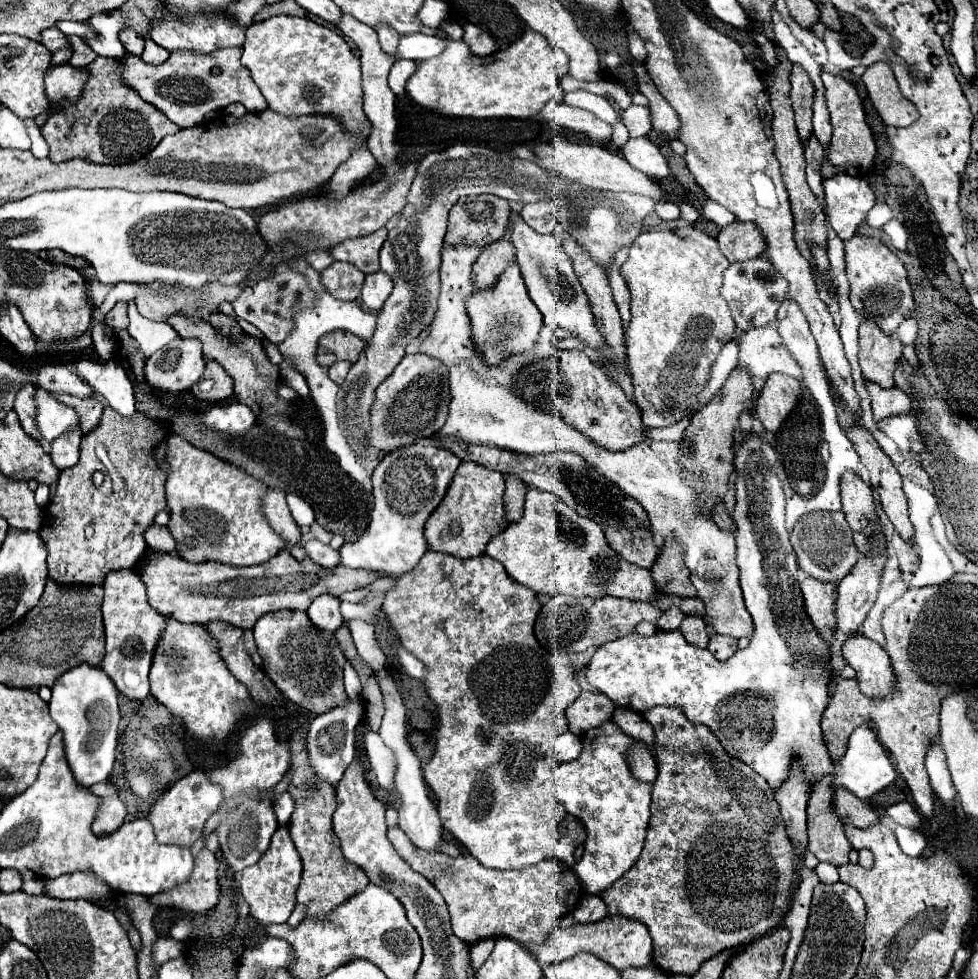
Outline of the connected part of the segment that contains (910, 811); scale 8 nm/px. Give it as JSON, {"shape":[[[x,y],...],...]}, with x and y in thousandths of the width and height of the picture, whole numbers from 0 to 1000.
{"shape":[[[916,820],[912,824],[908,824],[906,828],[918,843],[924,843],[924,845],[941,845],[941,832],[939,828],[930,822],[930,820]]]}

